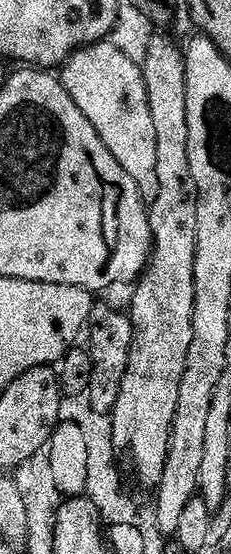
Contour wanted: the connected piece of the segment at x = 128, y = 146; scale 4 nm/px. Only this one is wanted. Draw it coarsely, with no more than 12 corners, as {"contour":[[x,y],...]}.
{"contour":[[111,40],[59,78],[150,202],[157,144],[142,67]]}

